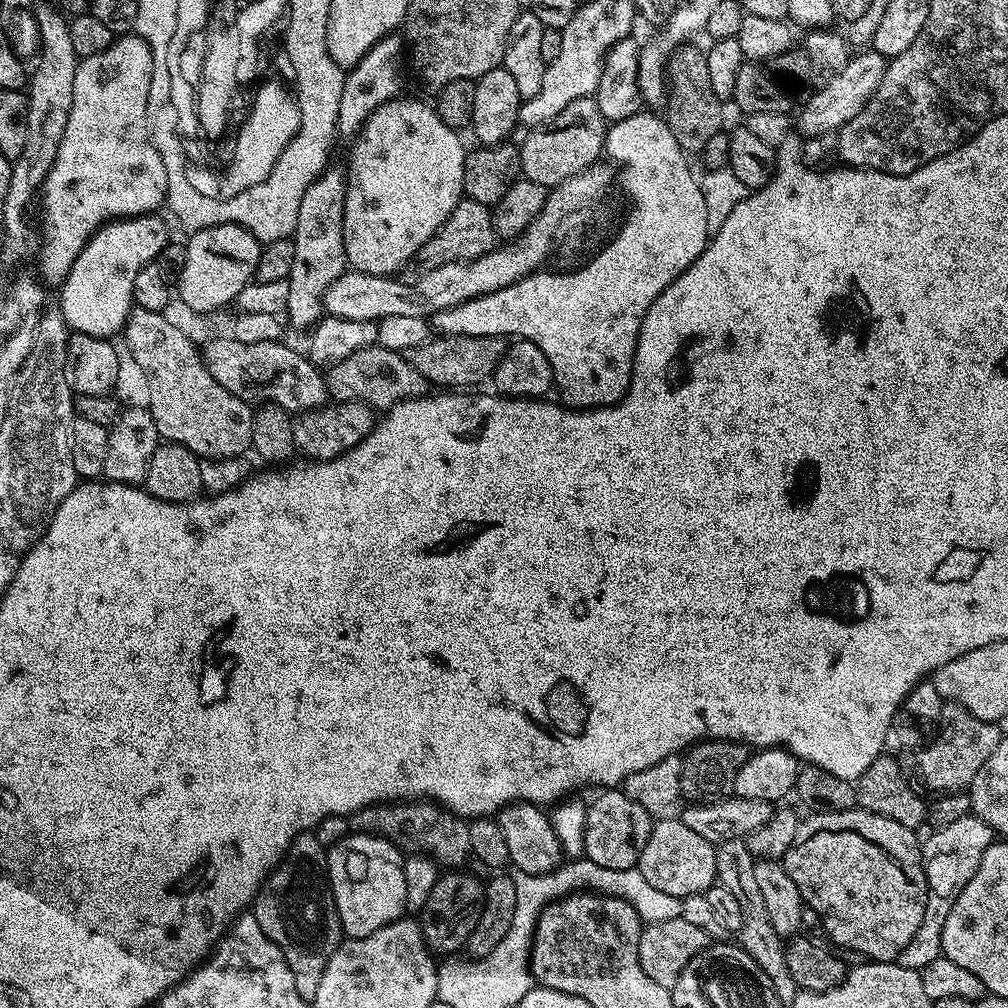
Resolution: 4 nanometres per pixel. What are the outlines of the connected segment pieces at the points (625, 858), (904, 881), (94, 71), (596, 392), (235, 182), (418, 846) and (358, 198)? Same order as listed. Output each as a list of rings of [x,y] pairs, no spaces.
[[[600,790],[587,805],[586,830],[584,831],[584,856],[590,862],[598,862],[598,866],[606,866],[606,870],[630,870],[640,863],[642,849],[646,847],[646,838],[650,838],[650,830],[654,823],[653,813],[647,812],[634,798],[630,798],[623,790]]]
[[[859,807],[848,812],[816,810],[810,815],[801,819],[798,834],[794,834],[790,850],[782,857],[786,874],[798,886],[798,894],[811,911],[813,908],[824,919],[827,939],[837,949],[860,951],[872,962],[899,961],[900,951],[914,938],[918,926],[922,926],[922,914],[930,895],[930,877],[924,867],[921,843],[916,842],[913,829]]]
[[[120,34],[112,41],[112,45],[106,50],[102,50],[98,54],[85,56],[76,65],[76,73],[74,74],[74,98],[70,106],[70,118],[66,120],[66,134],[62,138],[62,142],[58,146],[58,154],[54,158],[54,166],[50,166],[50,174],[44,179],[44,186],[38,196],[38,208],[44,211],[44,232],[42,228],[42,247],[39,249],[40,256],[40,272],[45,285],[59,286],[70,274],[70,266],[74,266],[74,262],[78,258],[78,254],[82,254],[82,250],[88,245],[88,239],[102,227],[109,224],[112,220],[123,220],[134,216],[146,216],[157,211],[159,204],[165,203],[168,194],[168,183],[166,182],[166,166],[162,166],[162,158],[160,157],[160,148],[152,145],[152,140],[148,137],[148,112],[150,116],[150,104],[148,108],[148,96],[153,95],[152,90],[152,71],[154,70],[154,62],[152,61],[152,51],[145,40],[135,34]]]
[[[641,110],[630,118],[609,123],[604,147],[608,150],[620,148],[616,156],[624,163],[624,169],[618,172],[618,184],[624,187],[626,195],[632,196],[632,209],[613,240],[611,237],[587,264],[575,270],[533,272],[502,290],[468,300],[457,308],[437,312],[430,320],[431,327],[445,336],[503,336],[534,342],[550,362],[555,387],[558,392],[560,388],[564,395],[563,403],[577,410],[607,408],[627,394],[646,310],[650,310],[654,298],[658,298],[674,278],[682,275],[700,257],[710,239],[706,226],[706,202],[702,198],[697,173],[692,173],[689,157],[678,146],[663,115],[655,116]]]
[[[276,80],[264,83],[257,90],[250,112],[236,136],[232,160],[222,179],[216,178],[215,172],[208,168],[189,165],[186,180],[194,187],[196,195],[207,200],[225,200],[248,190],[250,186],[264,182],[269,177],[274,163],[297,133],[301,122],[300,108],[293,93],[284,88],[286,86],[283,81]]]
[[[419,799],[371,804],[348,817],[349,833],[365,832],[367,836],[384,836],[401,853],[423,854],[448,870],[459,869],[472,856],[468,826],[467,819],[454,815],[435,802],[421,802]]]
[[[395,98],[388,100],[384,104],[369,114],[360,131],[355,134],[351,141],[352,149],[348,152],[348,170],[346,169],[347,188],[345,190],[344,221],[342,222],[342,234],[344,235],[345,258],[355,271],[365,272],[371,276],[392,276],[411,256],[415,257],[420,248],[447,222],[454,206],[464,196],[464,158],[466,147],[460,141],[461,133],[455,128],[446,126],[442,118],[437,114],[435,107],[431,103],[423,104],[420,100],[402,100]]]

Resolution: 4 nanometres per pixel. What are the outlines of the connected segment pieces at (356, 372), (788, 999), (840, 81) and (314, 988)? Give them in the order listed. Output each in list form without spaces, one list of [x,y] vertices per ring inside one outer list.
[[[374,343],[369,348],[350,354],[350,358],[342,358],[338,363],[327,369],[328,395],[341,400],[361,400],[374,410],[393,408],[403,400],[413,400],[415,396],[423,396],[429,391],[427,380],[410,366],[407,355],[395,352],[389,348],[381,348]]]
[[[725,840],[723,844],[716,849],[716,875],[718,877],[719,887],[730,890],[734,898],[742,906],[744,921],[742,930],[738,934],[738,944],[762,966],[762,970],[770,978],[778,998],[785,1006],[791,1005],[793,998],[797,994],[796,983],[794,978],[790,978],[790,970],[786,966],[786,947],[785,941],[770,926],[770,918],[766,914],[766,902],[762,902],[762,890],[758,890],[758,881],[754,879],[754,857],[752,852],[743,842],[739,840]]]
[[[871,50],[861,52],[864,52],[861,56],[853,55],[849,59],[846,70],[842,70],[842,74],[832,78],[828,84],[817,87],[815,89],[817,92],[801,106],[801,137],[831,137],[839,132],[842,126],[846,126],[846,122],[850,122],[850,118],[857,116],[868,105],[868,101],[876,95],[878,82],[882,82],[882,74],[886,63],[885,57]]]
[[[305,830],[294,838],[284,859],[268,875],[256,893],[254,915],[266,938],[282,950],[282,958],[286,958],[286,966],[294,974],[298,994],[312,1001],[314,994],[318,994],[318,982],[322,982],[326,962],[340,948],[342,929],[328,881],[328,853],[311,831]]]

